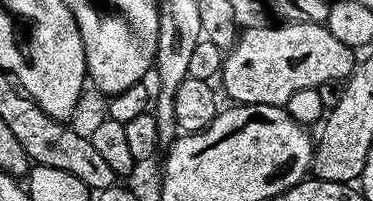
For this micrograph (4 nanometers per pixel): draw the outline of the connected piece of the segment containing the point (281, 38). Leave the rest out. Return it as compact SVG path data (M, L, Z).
M286 21L281 25L250 25L225 52L220 80L227 97L235 104L285 105L288 97L300 93L300 89L322 89L325 83L337 84L345 80L353 71L355 62L352 48L336 41L323 24Z

